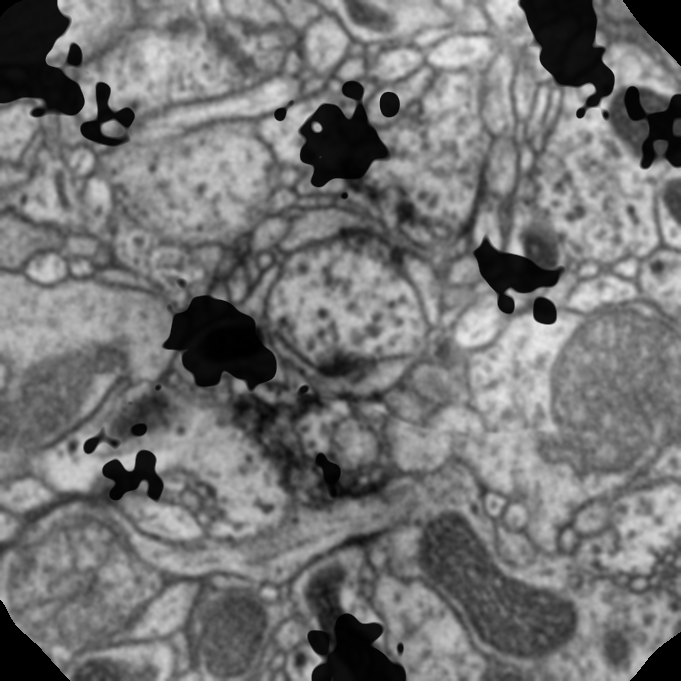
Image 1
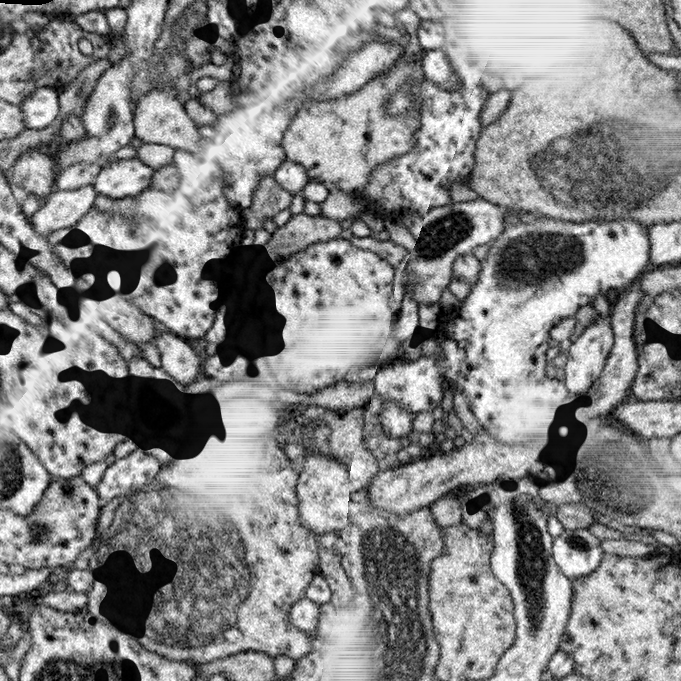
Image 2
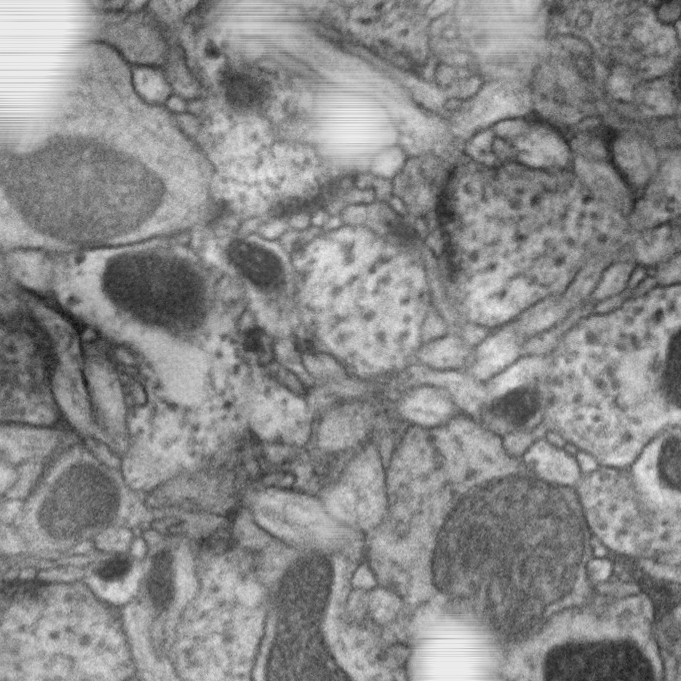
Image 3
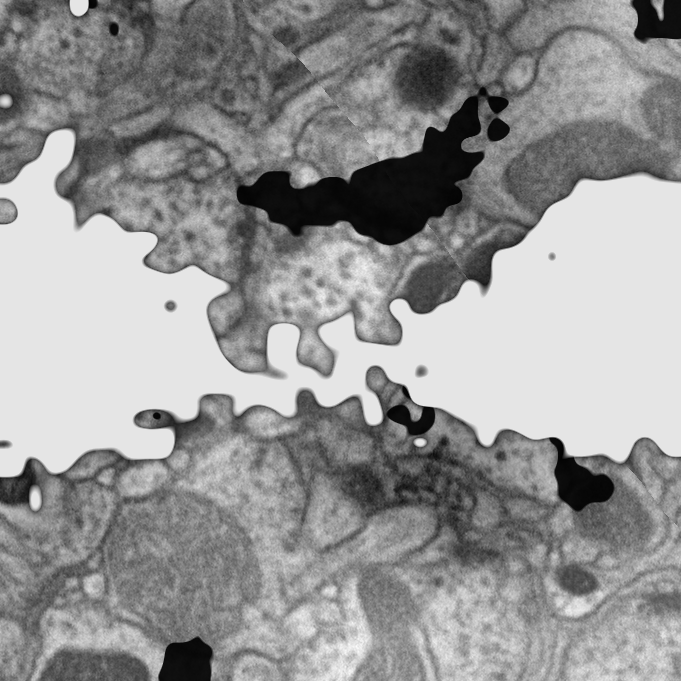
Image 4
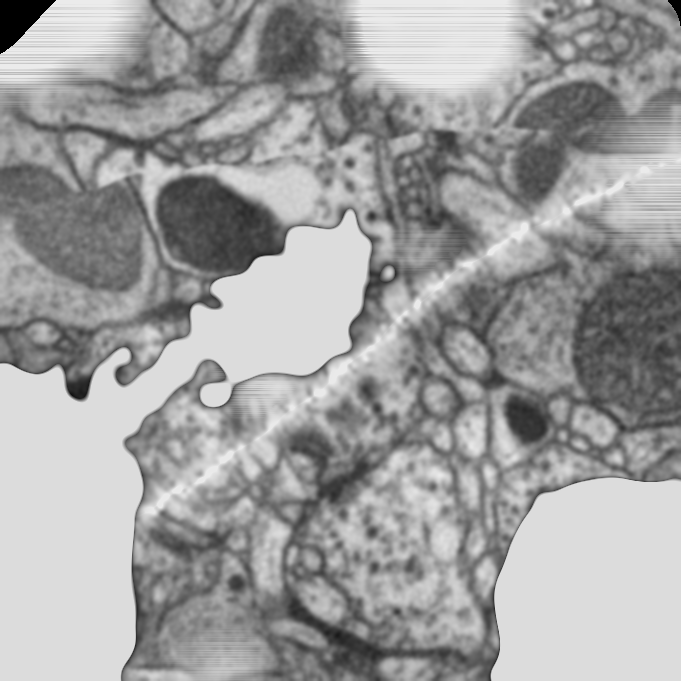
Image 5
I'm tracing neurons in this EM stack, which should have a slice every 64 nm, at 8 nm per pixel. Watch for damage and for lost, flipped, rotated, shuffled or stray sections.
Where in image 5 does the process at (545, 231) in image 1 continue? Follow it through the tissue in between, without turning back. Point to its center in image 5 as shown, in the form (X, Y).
(520, 425)

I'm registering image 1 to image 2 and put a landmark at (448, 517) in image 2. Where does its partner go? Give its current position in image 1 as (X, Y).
(381, 554)

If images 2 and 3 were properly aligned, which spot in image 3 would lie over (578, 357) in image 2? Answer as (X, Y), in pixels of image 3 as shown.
(114, 382)

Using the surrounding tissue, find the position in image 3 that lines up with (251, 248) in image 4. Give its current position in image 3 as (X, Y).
(441, 235)

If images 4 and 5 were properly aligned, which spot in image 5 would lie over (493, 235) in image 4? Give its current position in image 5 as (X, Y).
(183, 262)

